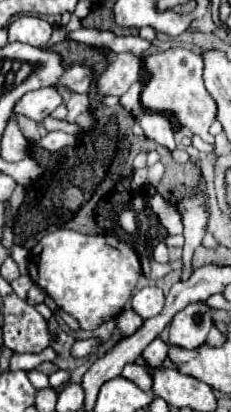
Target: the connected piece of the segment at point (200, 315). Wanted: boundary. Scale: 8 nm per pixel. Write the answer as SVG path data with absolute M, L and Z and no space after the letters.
M193 302L185 306L169 324L169 344L185 350L197 350L205 344L209 328L213 324L211 308L205 302Z

